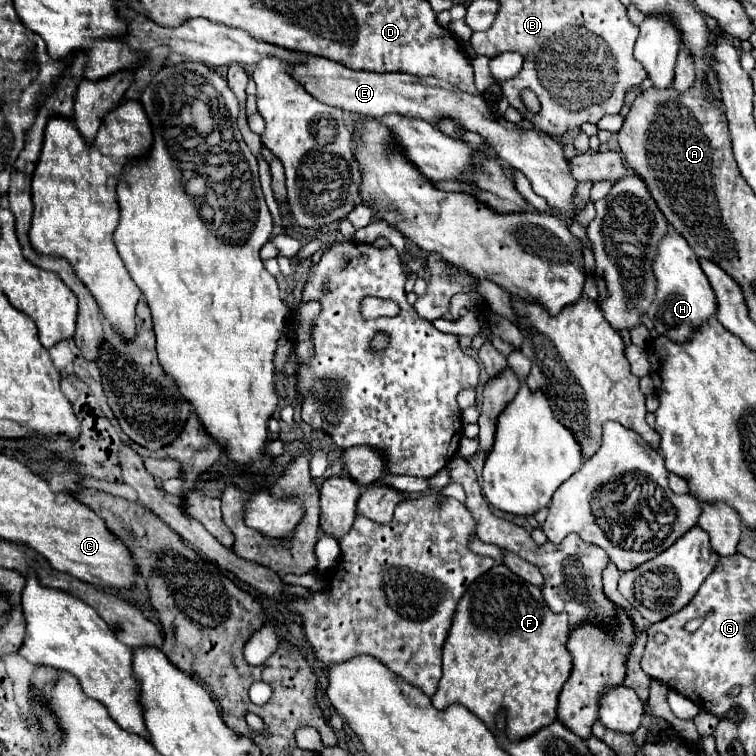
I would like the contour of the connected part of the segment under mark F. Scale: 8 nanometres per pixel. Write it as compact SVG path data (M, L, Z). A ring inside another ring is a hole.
M493 566L467 588L459 602L451 632L443 646L443 676L431 698L433 706L445 710L451 704L463 704L481 718L491 732L495 728L495 716L505 712L505 736L509 736L511 742L533 736L557 719L558 697L573 668L571 654L565 646L569 632L569 618L549 610L541 588L521 580L505 566Z

